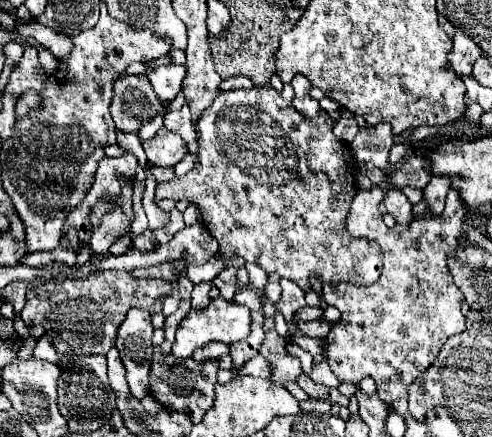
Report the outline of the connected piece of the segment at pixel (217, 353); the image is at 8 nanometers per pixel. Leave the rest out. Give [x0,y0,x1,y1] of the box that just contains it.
[192,342,229,362]

